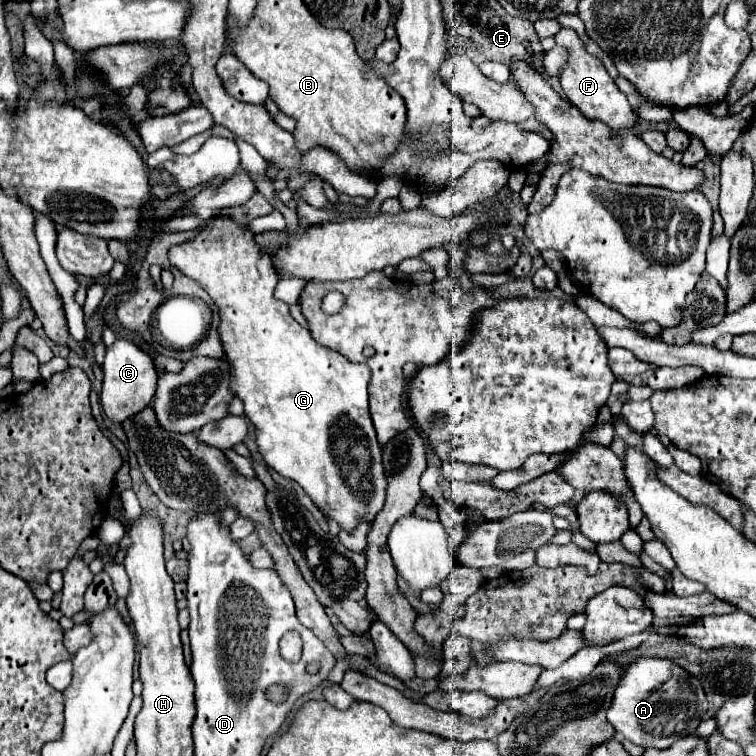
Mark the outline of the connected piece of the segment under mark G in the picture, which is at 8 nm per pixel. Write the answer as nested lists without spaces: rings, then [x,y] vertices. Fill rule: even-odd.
[[[215,219],[211,225],[203,227],[203,231],[189,243],[183,243],[183,245],[175,245],[171,247],[169,251],[169,261],[181,271],[185,273],[187,277],[195,279],[209,295],[211,299],[217,303],[219,307],[219,313],[221,313],[221,325],[219,325],[219,335],[221,335],[221,341],[223,341],[223,347],[225,347],[225,357],[229,357],[229,363],[231,363],[231,371],[233,371],[233,393],[243,399],[245,403],[245,415],[249,417],[249,421],[253,421],[255,425],[255,431],[257,431],[257,445],[259,445],[259,453],[263,455],[265,463],[275,469],[279,475],[285,475],[289,479],[295,479],[303,489],[305,493],[313,499],[313,503],[317,507],[321,507],[323,511],[327,511],[343,529],[347,531],[353,531],[355,525],[357,525],[357,517],[359,515],[367,515],[369,519],[375,519],[375,515],[381,511],[383,507],[383,501],[385,501],[385,487],[387,487],[387,481],[385,481],[385,475],[383,475],[383,465],[381,465],[381,445],[375,437],[375,429],[373,429],[373,423],[371,423],[371,417],[369,417],[369,395],[367,395],[367,385],[369,385],[369,367],[367,365],[359,365],[359,363],[351,363],[351,361],[345,361],[343,355],[331,351],[331,349],[325,349],[323,345],[317,345],[317,341],[313,341],[313,337],[309,335],[309,331],[305,327],[301,327],[289,313],[289,307],[275,299],[273,297],[273,291],[275,291],[275,285],[279,281],[279,273],[277,269],[273,267],[271,263],[271,257],[267,253],[261,253],[261,249],[257,247],[257,243],[253,241],[253,233],[247,231],[243,225],[237,225],[229,219]]]

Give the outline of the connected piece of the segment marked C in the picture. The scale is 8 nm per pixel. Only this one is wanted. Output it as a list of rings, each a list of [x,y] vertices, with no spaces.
[[[117,339],[105,351],[103,361],[103,389],[101,389],[101,405],[109,419],[115,423],[123,423],[127,417],[139,413],[147,407],[157,391],[157,371],[153,367],[153,359],[131,339]]]

